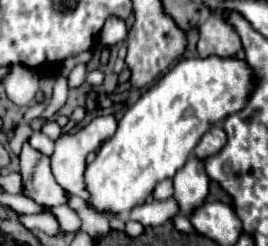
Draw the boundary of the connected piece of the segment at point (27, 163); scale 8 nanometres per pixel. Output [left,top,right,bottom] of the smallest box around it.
[19,142,65,206]

